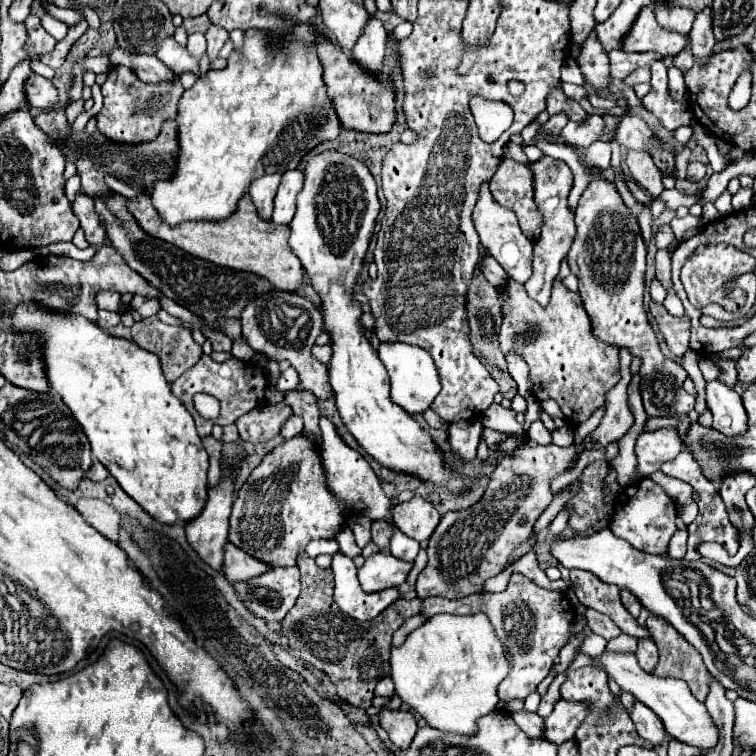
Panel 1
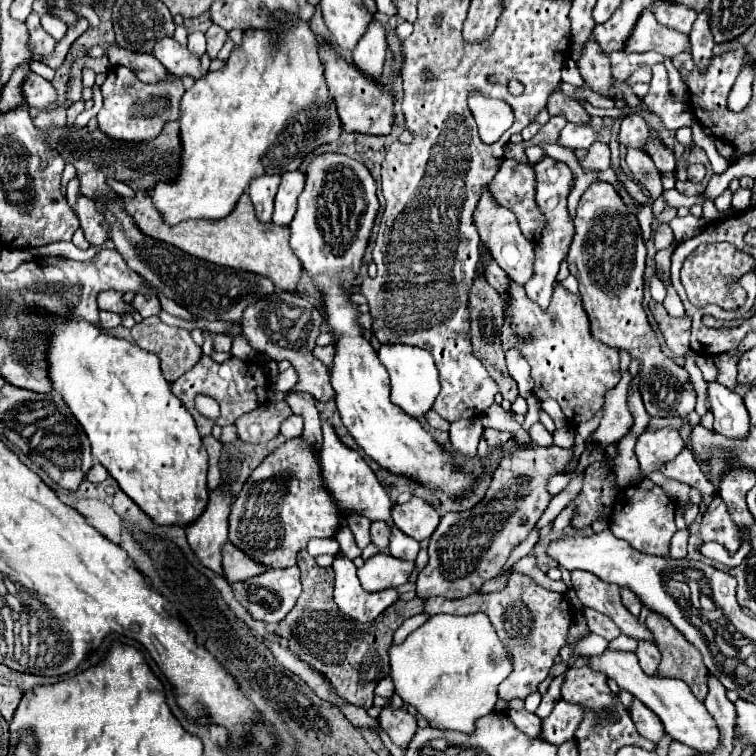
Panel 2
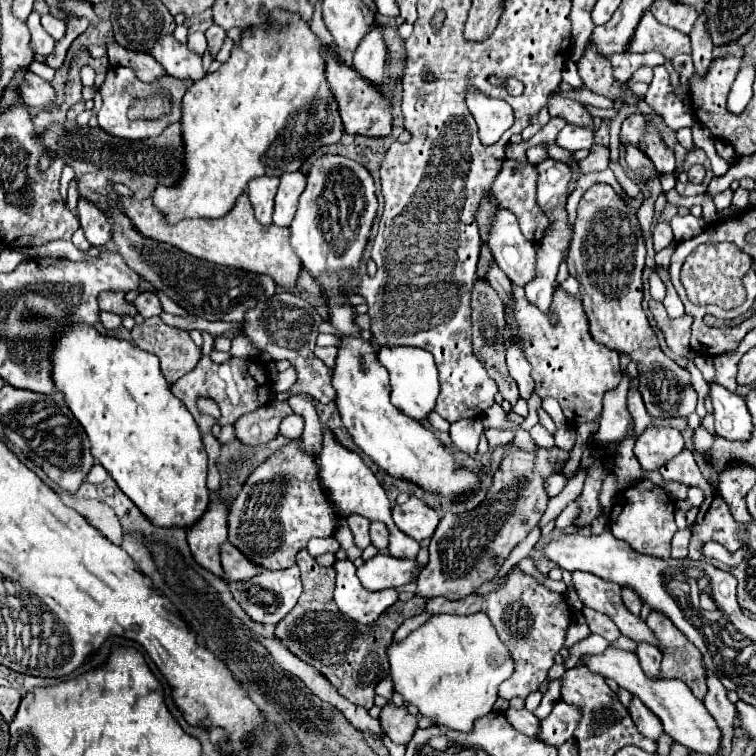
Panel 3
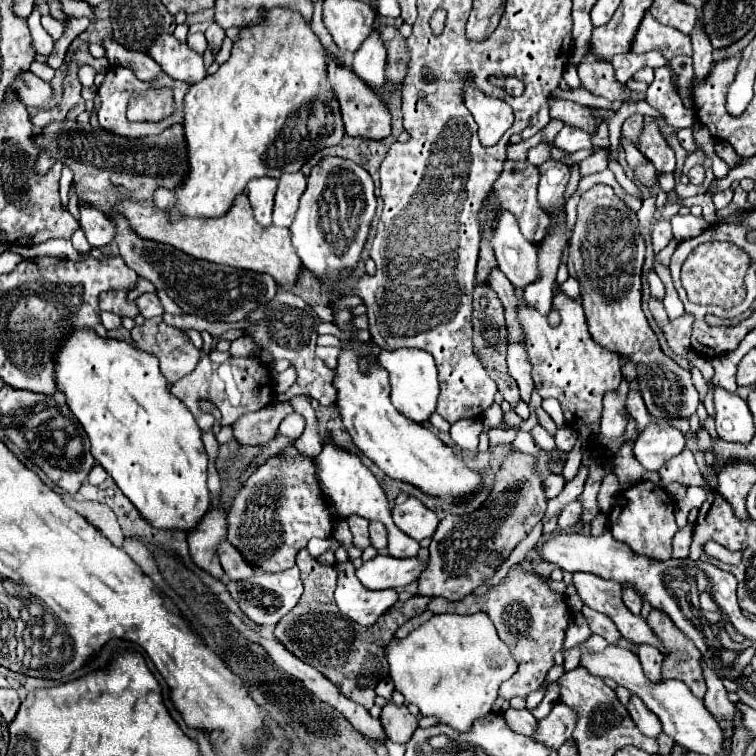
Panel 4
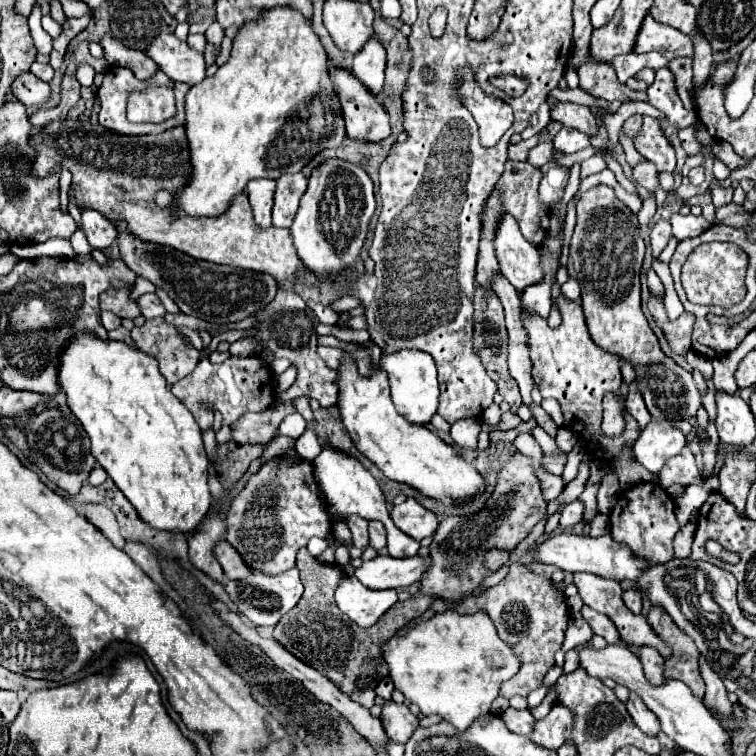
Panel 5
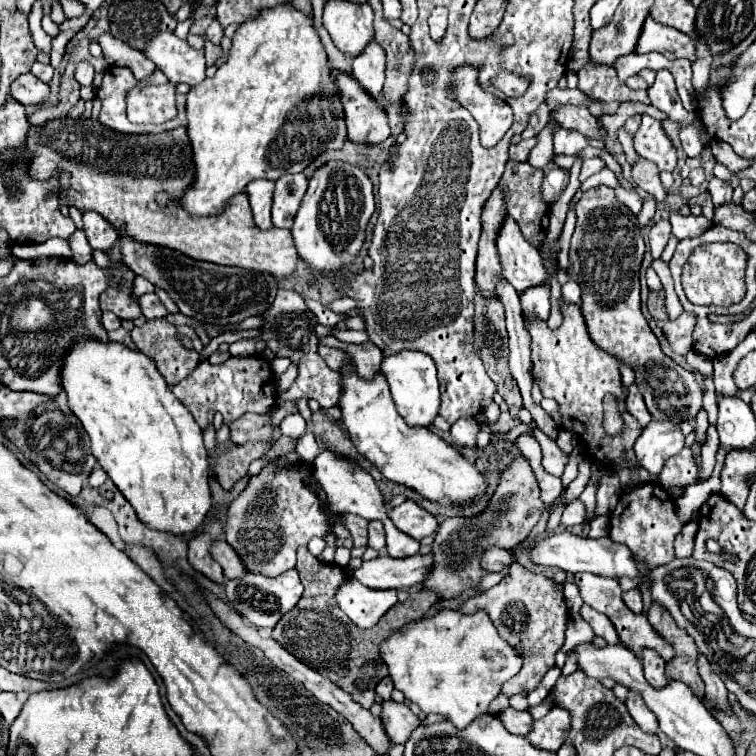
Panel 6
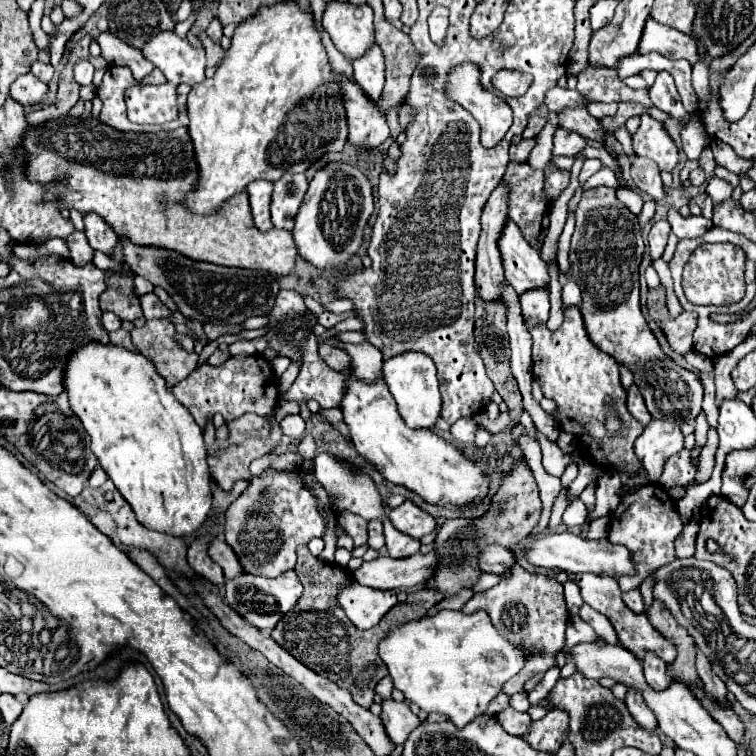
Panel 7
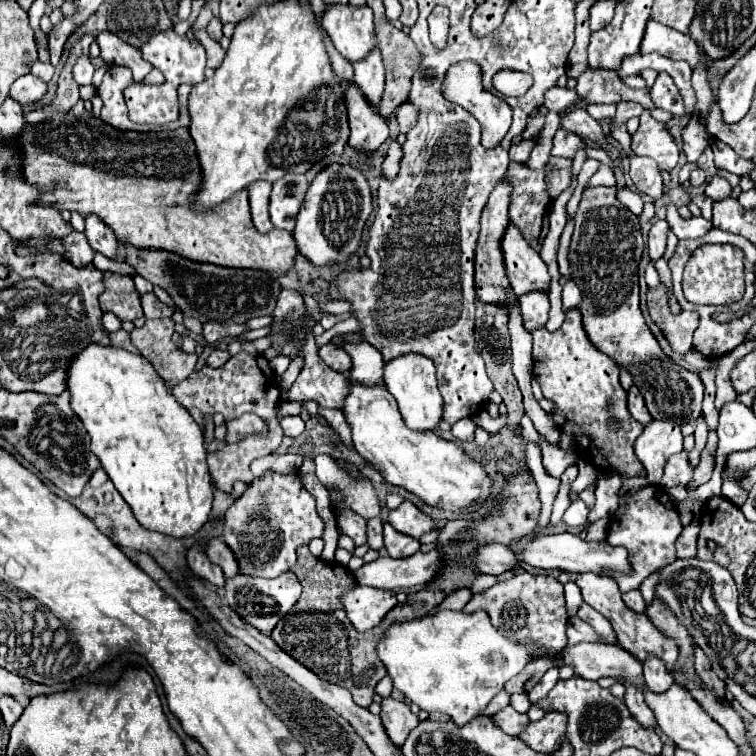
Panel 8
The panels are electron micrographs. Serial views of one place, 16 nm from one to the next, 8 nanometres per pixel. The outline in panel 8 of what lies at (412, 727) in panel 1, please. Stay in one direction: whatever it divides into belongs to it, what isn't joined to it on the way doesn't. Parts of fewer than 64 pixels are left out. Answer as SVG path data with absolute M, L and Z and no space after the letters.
M384 698L380 706L382 706L380 718L382 718L382 724L384 724L390 740L396 746L402 746L404 740L408 738L410 730L418 726L418 722L420 722L418 716L412 714L412 710L406 702L398 702L394 698Z

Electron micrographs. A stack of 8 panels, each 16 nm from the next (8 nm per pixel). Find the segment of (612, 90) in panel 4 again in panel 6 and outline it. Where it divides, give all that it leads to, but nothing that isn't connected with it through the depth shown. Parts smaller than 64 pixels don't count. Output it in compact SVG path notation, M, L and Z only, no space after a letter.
M586 64L578 72L578 90L596 102L642 102L650 104L646 90L630 90L618 80L616 70L610 66Z

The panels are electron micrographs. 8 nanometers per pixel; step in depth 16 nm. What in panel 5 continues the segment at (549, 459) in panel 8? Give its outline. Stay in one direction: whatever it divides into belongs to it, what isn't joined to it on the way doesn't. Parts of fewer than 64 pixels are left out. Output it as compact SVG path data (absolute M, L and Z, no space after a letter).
M538 426L532 430L532 436L536 438L536 442L542 446L542 452L546 454L546 462L544 462L546 464L546 470L550 474L562 476L562 470L566 466L566 454L560 452L560 448L556 446L556 442L548 434L544 434Z

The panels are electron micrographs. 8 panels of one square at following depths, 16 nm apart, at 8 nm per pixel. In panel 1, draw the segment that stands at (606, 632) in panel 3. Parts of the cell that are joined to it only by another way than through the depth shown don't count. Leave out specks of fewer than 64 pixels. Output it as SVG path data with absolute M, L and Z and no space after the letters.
M586 608L586 620L588 620L588 626L594 634L600 634L602 638L606 640L612 640L616 636L620 636L620 628L616 628L616 624L612 624L612 620L596 610L590 610Z

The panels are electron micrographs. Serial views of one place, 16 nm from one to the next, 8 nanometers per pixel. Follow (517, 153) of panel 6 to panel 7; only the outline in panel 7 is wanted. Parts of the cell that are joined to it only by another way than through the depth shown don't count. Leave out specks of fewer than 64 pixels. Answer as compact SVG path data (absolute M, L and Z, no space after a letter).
M522 140L520 144L512 144L510 148L510 160L514 162L527 162L531 150L534 148L536 140Z

